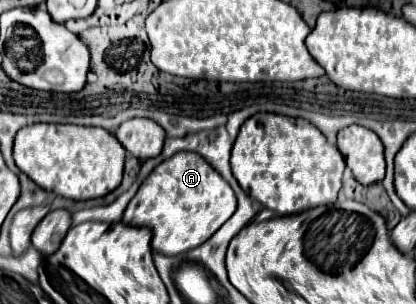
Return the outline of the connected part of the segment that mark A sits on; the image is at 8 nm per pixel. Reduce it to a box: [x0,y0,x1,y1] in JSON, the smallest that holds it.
[123,152,237,256]

